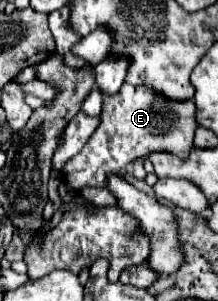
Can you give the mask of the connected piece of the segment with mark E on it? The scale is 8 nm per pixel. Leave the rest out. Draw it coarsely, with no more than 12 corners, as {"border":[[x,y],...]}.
{"border":[[122,84],[64,164],[74,190],[106,186],[156,150],[186,158],[192,100]]}

